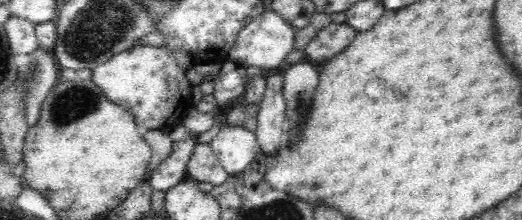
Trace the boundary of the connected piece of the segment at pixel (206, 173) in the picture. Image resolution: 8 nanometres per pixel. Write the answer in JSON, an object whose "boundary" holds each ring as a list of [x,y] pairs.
{"boundary":[[[210,143],[195,144],[193,152],[189,152],[186,171],[190,180],[197,184],[209,182],[213,184],[213,187],[220,186],[228,178]]]}

